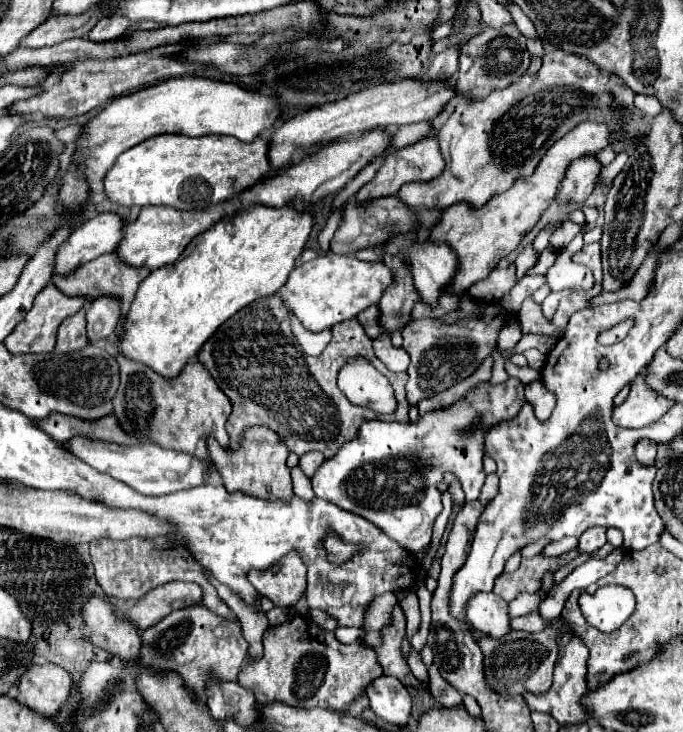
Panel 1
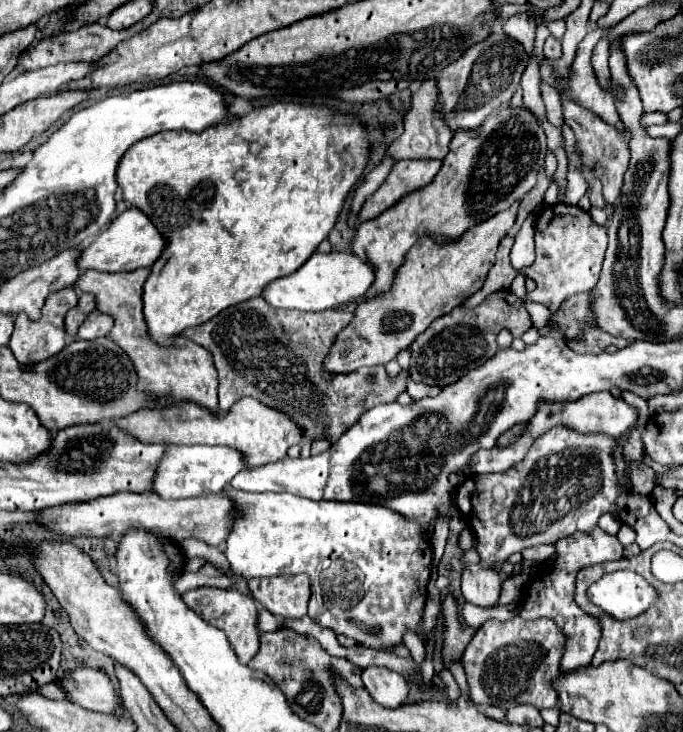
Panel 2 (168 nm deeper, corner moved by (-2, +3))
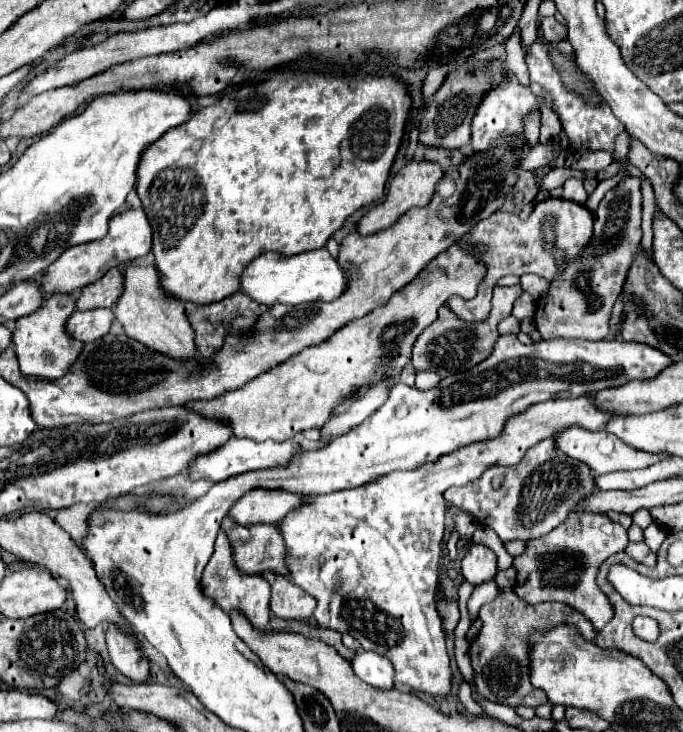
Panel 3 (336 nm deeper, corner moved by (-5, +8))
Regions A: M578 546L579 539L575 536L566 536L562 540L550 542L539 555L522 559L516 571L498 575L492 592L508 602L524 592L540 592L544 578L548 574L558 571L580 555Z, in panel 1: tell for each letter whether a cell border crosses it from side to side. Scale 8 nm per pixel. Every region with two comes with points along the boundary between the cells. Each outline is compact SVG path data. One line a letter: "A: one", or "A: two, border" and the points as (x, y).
A: two, border (577, 549), (571, 549), (555, 556), (547, 556), (542, 551)

